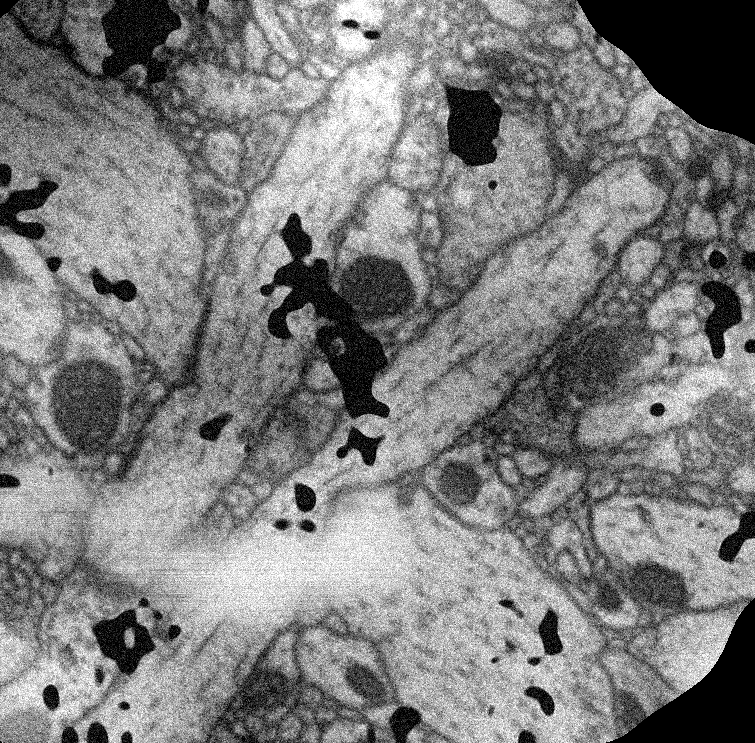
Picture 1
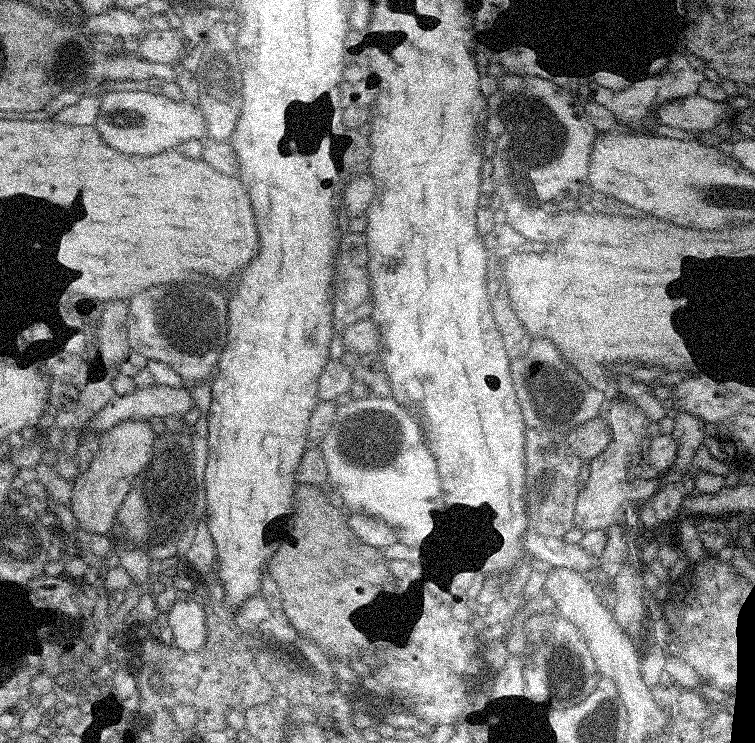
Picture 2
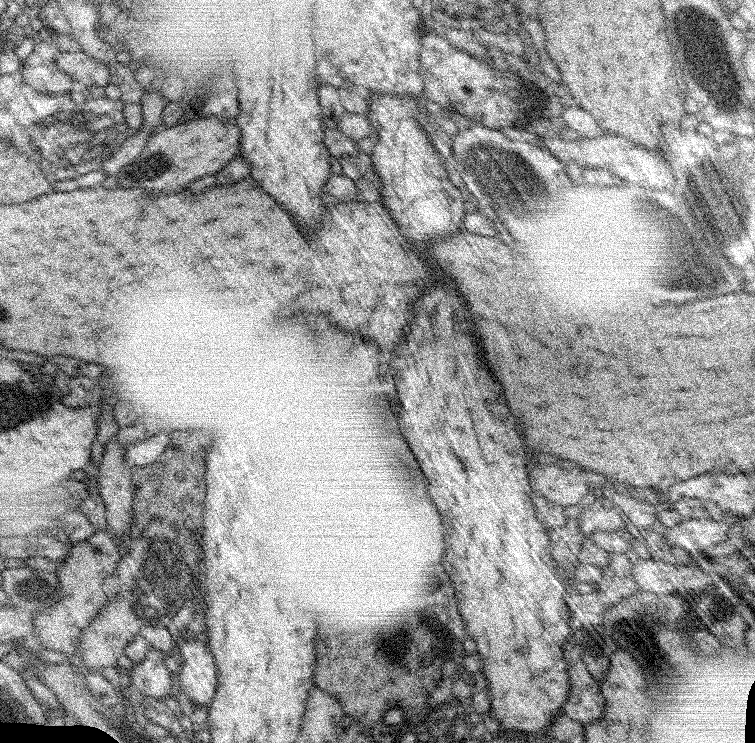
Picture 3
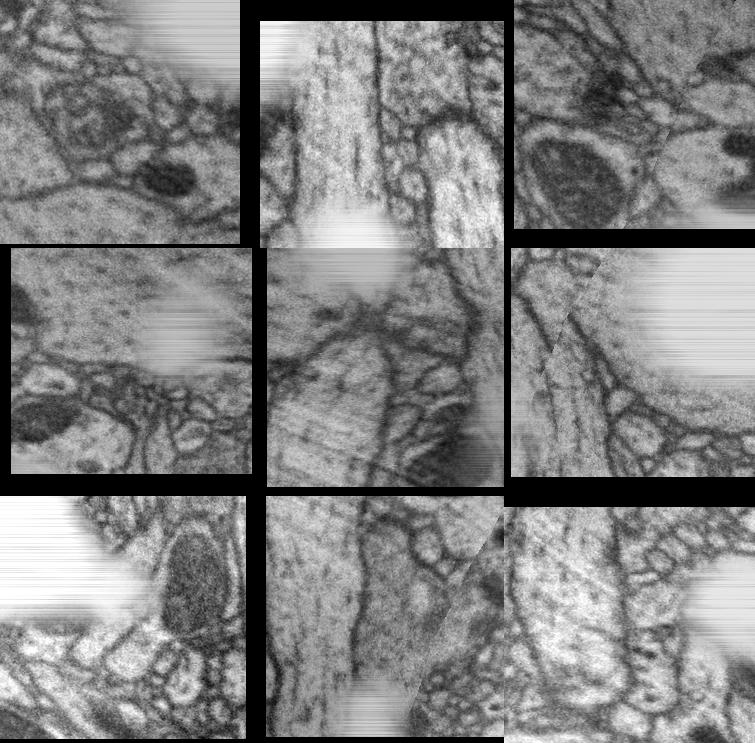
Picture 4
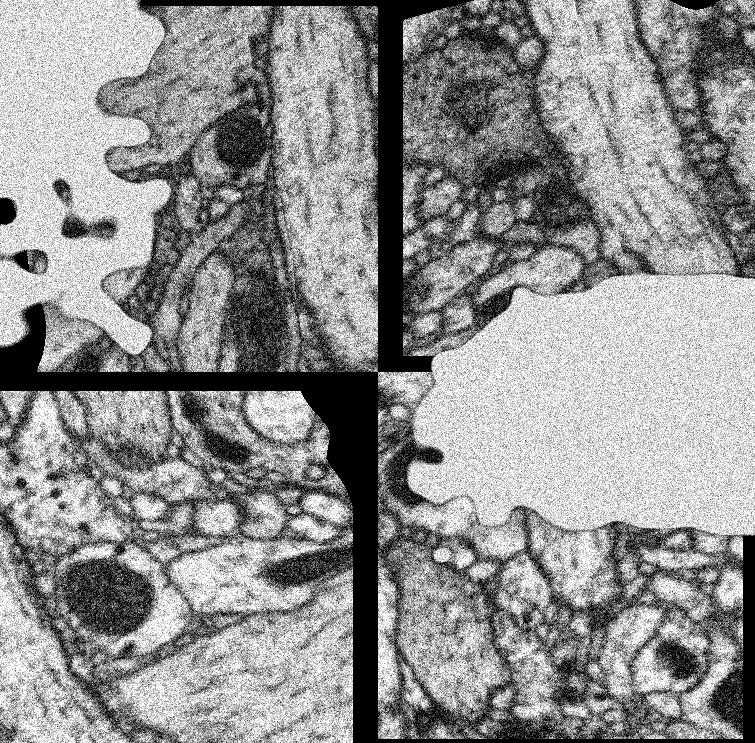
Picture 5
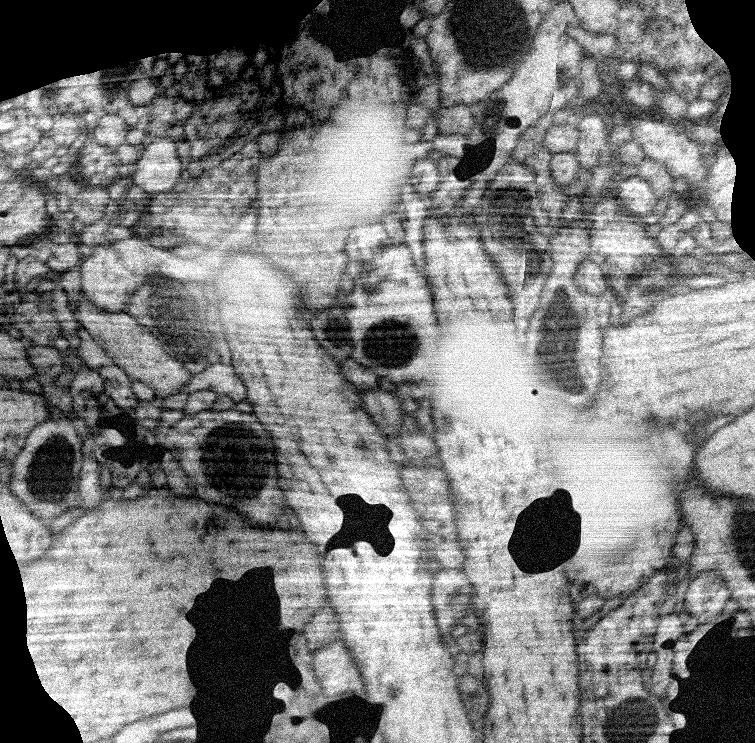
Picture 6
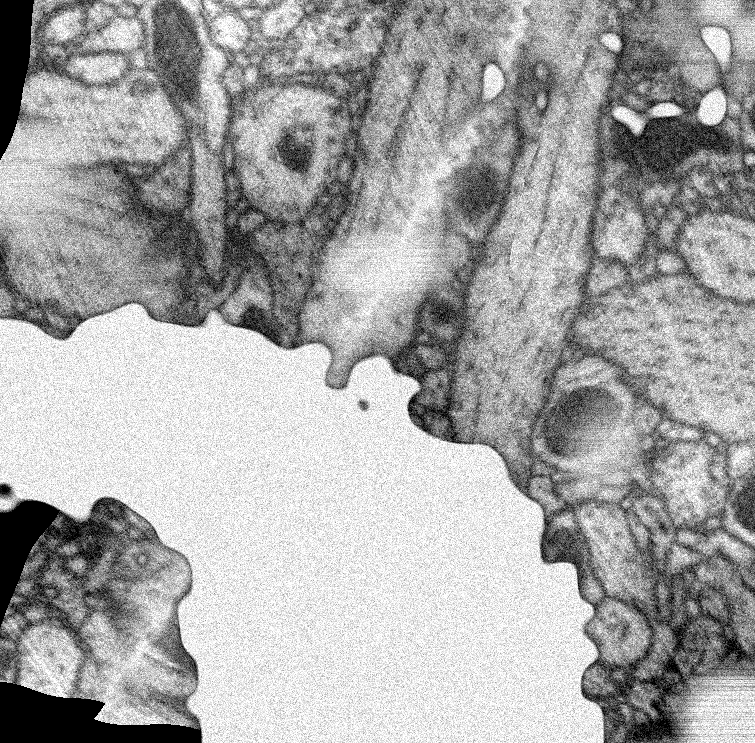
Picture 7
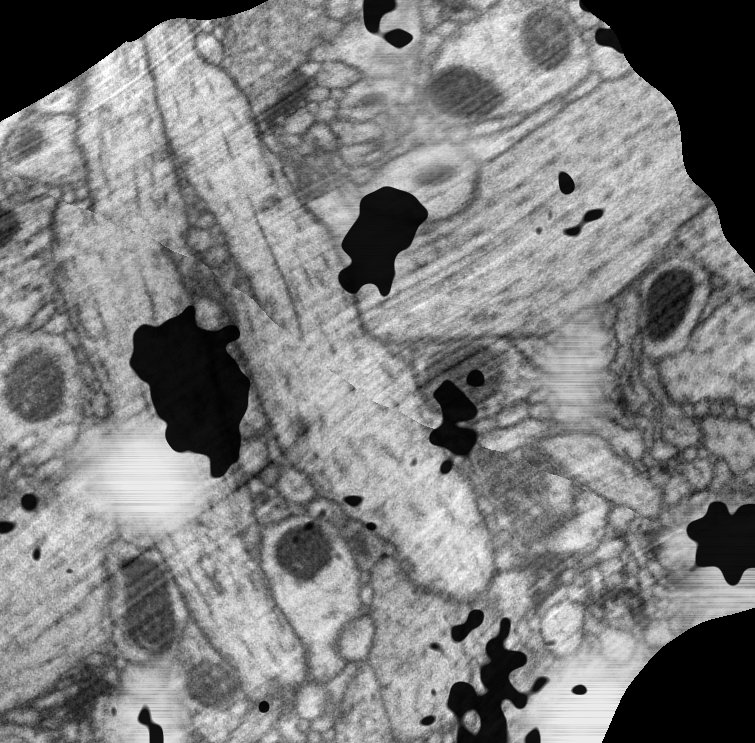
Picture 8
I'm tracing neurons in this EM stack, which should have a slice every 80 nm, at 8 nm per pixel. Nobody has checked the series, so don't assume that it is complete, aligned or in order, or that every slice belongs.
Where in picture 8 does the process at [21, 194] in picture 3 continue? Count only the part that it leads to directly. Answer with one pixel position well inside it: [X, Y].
[511, 59]

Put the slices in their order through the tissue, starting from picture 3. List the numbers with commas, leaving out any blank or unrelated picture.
3, 4, 1, 5, 2, 8, 6, 7

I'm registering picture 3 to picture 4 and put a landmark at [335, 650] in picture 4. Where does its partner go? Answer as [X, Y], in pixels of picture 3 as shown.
[289, 657]

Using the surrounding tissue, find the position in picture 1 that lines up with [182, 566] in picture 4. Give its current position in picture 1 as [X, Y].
[610, 375]

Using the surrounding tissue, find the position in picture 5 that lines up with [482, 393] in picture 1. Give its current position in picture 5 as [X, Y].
[289, 174]

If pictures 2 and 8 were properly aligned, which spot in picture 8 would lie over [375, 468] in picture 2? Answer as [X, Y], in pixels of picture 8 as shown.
[323, 583]

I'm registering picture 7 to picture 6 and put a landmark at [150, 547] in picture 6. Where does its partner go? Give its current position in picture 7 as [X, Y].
[713, 393]

